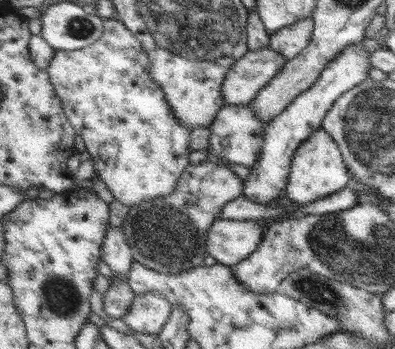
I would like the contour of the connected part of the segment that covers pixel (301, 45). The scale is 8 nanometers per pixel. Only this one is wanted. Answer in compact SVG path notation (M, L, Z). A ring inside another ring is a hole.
M302 19L295 25L273 33L271 35L270 47L272 47L272 50L282 54L288 61L298 58L310 45L314 31L314 19Z

